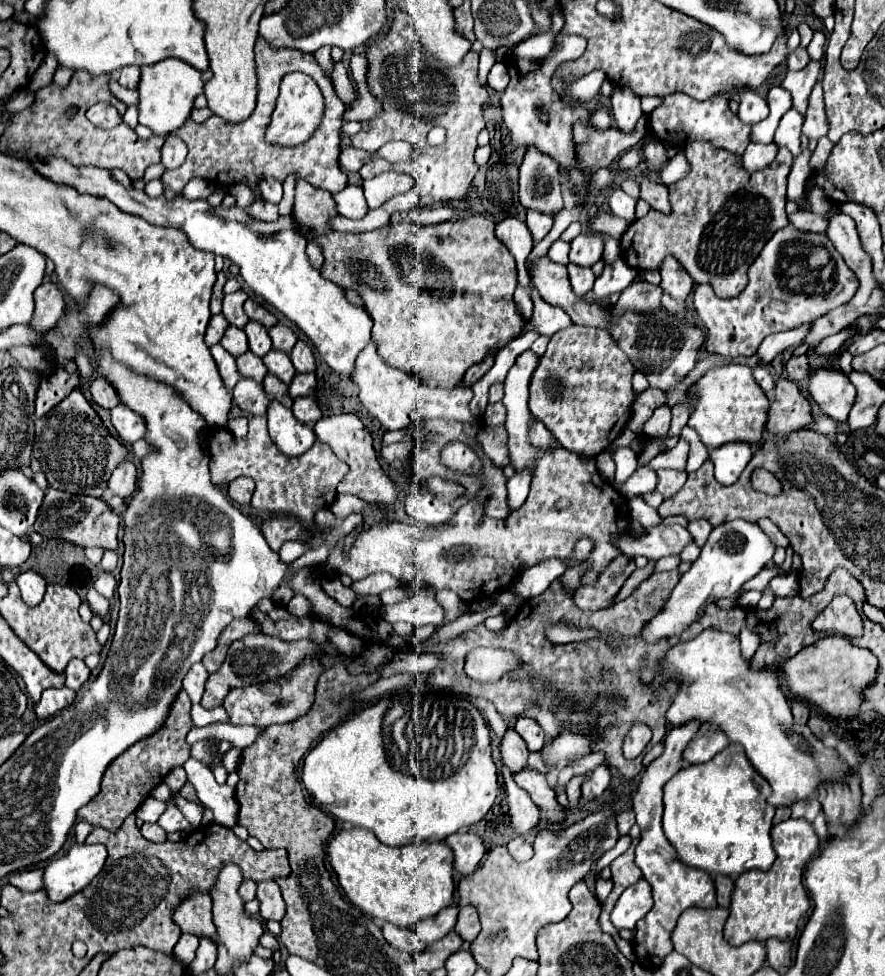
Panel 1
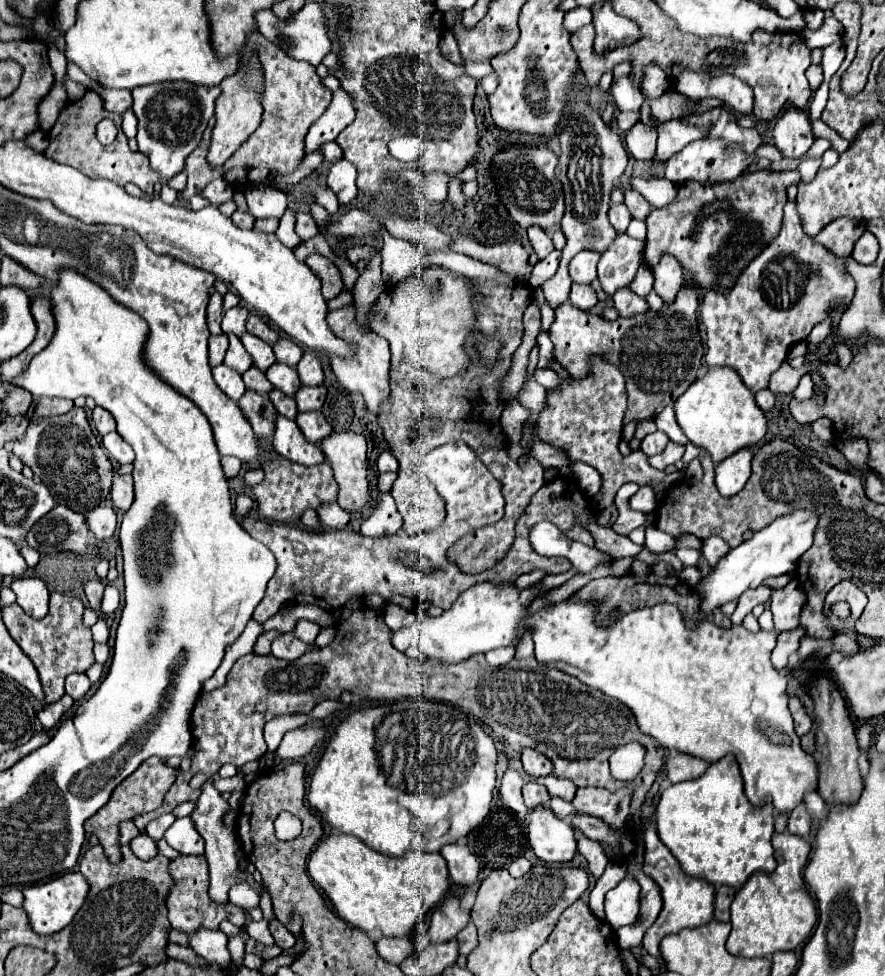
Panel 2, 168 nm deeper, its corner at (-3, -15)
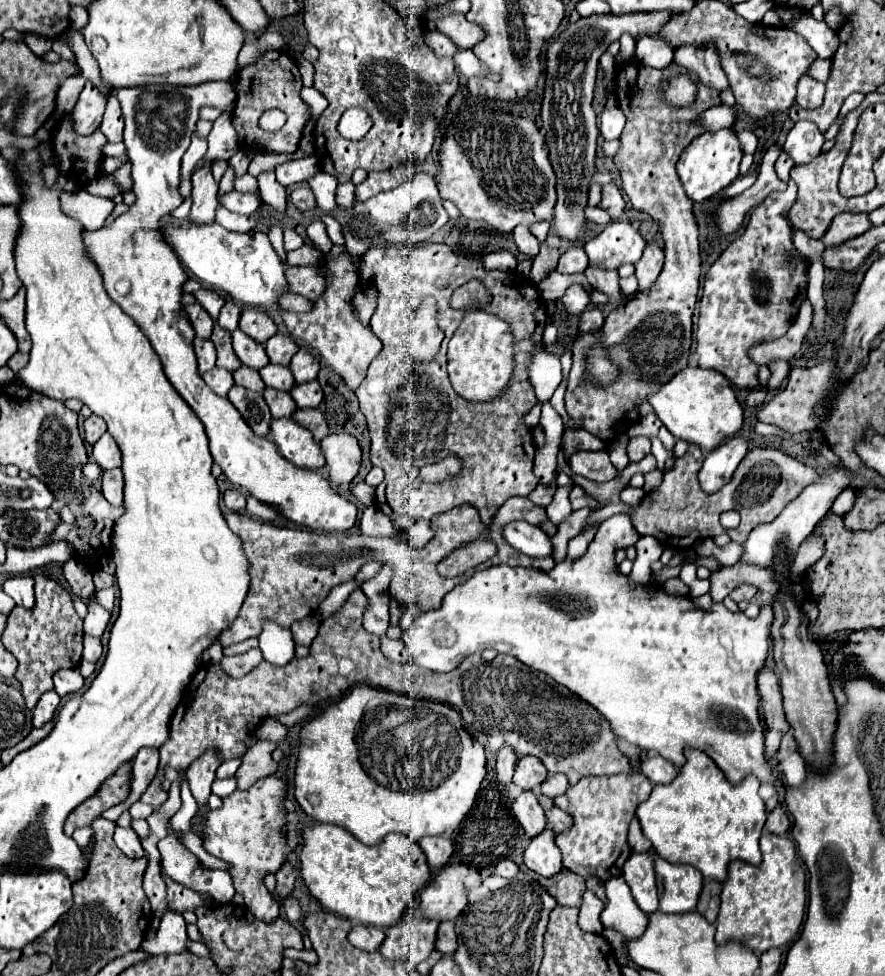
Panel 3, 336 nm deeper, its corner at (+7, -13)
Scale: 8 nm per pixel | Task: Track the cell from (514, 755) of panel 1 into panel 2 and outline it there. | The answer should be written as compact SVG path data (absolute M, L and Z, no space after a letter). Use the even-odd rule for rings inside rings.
M526 782L522 794L524 794L524 804L526 804L528 812L534 812L536 808L546 806L546 802L550 800L550 794L546 794L546 786L540 782Z

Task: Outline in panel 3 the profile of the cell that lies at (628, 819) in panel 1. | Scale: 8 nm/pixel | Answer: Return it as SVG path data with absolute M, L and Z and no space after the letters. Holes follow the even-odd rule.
M556 806L546 812L546 820L548 820L548 824L550 824L556 832L564 832L564 830L568 830L568 826L572 824L572 816L570 816L568 812L556 808Z

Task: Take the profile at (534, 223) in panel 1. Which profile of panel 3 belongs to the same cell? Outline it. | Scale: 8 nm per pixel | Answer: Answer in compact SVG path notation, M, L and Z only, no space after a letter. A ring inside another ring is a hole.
M524 224L514 228L514 242L516 242L518 250L522 254L526 254L528 258L534 258L538 254L538 250L540 250L540 242L536 240L536 236Z

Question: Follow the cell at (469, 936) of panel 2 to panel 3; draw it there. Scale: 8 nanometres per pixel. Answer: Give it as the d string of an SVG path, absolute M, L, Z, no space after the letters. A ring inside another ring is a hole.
M442 922L438 928L438 940L436 940L436 950L444 954L454 954L456 952L456 932L454 932L454 922Z

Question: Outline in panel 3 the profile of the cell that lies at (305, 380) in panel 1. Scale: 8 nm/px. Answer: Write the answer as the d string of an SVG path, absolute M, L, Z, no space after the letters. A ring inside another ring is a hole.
M316 380L294 386L290 390L290 394L292 394L298 408L316 408L322 402L322 388Z

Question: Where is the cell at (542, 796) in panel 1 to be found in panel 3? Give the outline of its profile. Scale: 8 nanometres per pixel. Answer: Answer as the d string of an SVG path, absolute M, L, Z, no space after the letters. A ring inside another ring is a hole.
M542 830L536 838L530 840L530 844L524 850L524 864L534 870L540 876L554 876L562 870L562 858L560 850L556 846L556 832L554 830Z

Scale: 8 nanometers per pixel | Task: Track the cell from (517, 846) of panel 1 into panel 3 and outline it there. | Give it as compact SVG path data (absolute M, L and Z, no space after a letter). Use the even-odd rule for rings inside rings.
M502 860L496 866L496 874L504 876L504 878L514 878L518 874L518 866L512 860Z

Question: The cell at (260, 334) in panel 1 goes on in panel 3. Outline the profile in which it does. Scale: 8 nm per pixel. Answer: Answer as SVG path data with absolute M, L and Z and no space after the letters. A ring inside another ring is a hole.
M234 330L232 332L232 344L234 344L236 356L240 358L240 362L244 366L260 370L260 368L264 368L268 364L268 356L266 356L264 344L258 344L256 340L252 340L242 330Z

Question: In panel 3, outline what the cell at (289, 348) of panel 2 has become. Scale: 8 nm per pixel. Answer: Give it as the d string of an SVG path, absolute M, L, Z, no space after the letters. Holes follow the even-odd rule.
M274 334L268 342L266 342L266 352L272 364L280 364L280 366L288 366L292 356L298 352L296 342L290 336L282 336L282 334Z

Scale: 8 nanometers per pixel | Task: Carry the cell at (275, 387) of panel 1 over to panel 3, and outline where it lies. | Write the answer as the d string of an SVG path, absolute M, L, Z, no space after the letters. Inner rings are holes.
M266 388L264 398L266 398L266 404L270 406L270 412L274 418L290 418L294 414L294 410L298 408L288 392Z

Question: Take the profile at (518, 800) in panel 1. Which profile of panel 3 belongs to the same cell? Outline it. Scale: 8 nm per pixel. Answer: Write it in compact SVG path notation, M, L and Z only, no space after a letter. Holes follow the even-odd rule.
M504 746L498 752L498 762L496 762L496 780L500 780L506 788L512 788L512 774L516 768L516 760L518 756L514 754L514 750L510 746Z

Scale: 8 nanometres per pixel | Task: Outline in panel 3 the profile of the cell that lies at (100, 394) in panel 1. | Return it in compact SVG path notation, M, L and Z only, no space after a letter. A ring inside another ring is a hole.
M92 414L90 418L84 420L84 440L88 444L94 444L104 432L106 432L106 422L100 416Z

